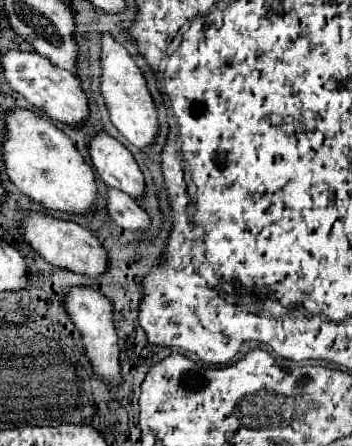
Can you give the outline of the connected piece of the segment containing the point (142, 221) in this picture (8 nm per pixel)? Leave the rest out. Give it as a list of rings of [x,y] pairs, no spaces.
[[[108,189],[106,193],[106,209],[110,219],[122,229],[148,229],[150,221],[146,211],[126,193],[118,189]]]

